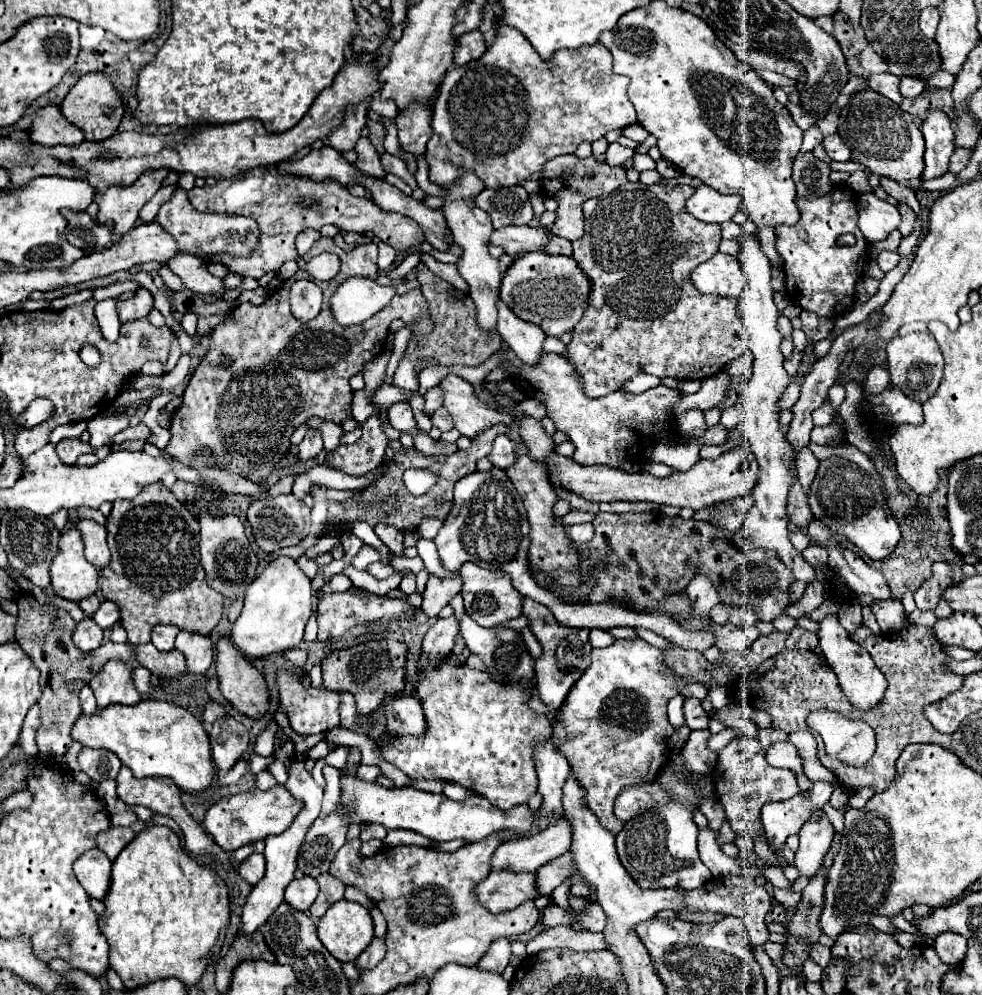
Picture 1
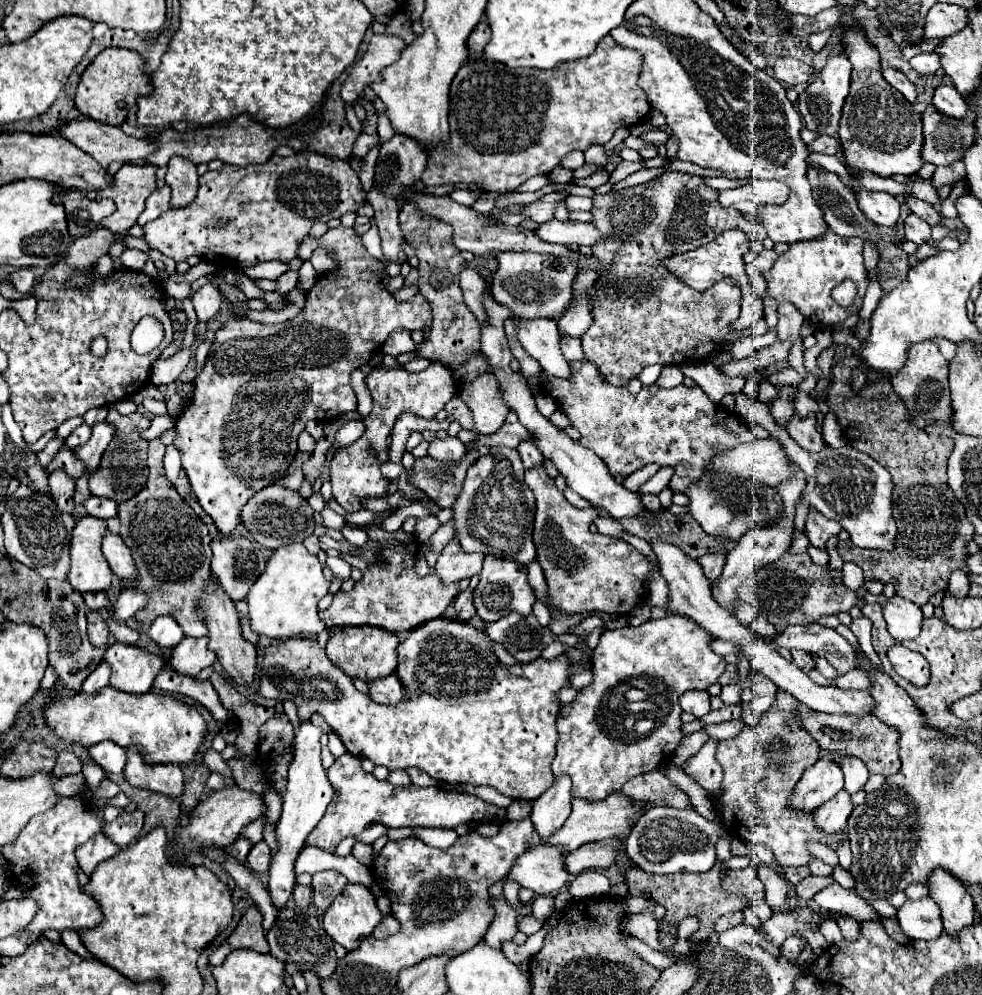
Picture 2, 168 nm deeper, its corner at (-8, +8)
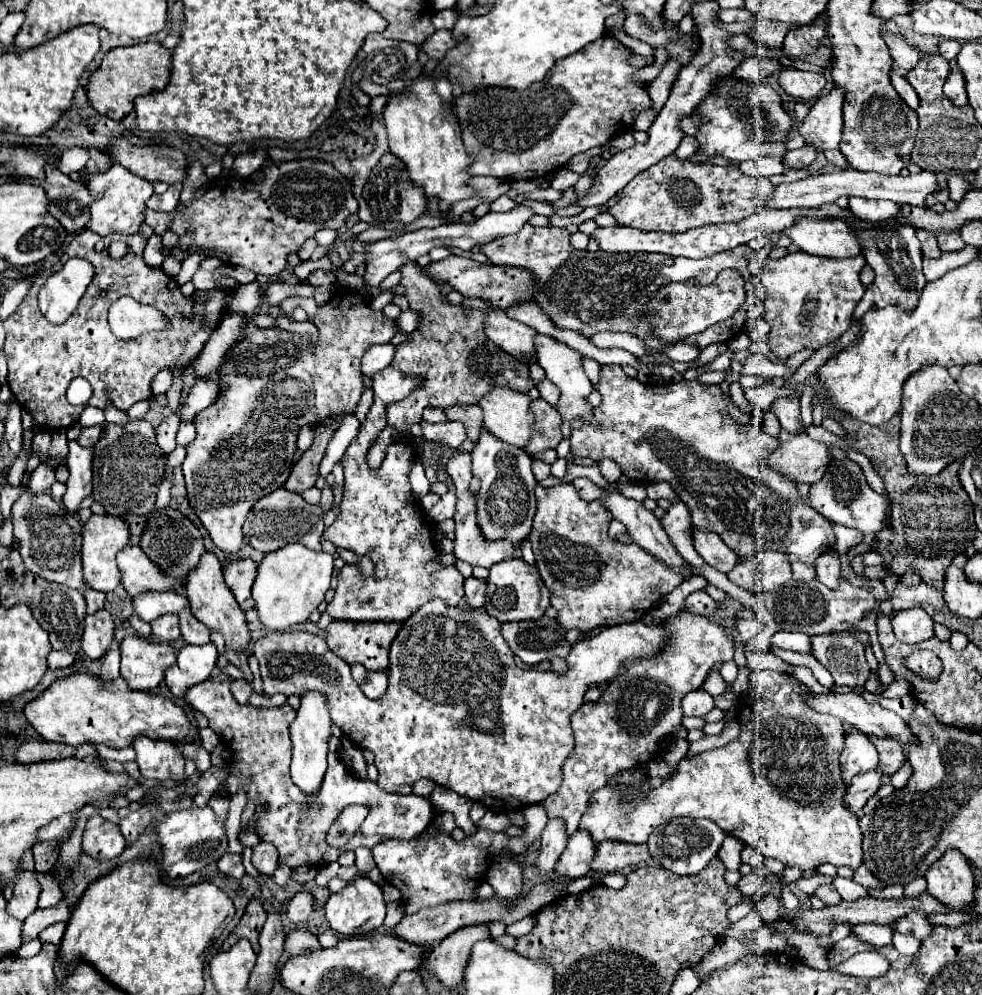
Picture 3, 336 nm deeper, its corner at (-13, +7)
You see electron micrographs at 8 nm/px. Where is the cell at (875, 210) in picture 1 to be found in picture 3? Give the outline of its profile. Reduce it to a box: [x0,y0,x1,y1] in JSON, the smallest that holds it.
[849,197,899,221]

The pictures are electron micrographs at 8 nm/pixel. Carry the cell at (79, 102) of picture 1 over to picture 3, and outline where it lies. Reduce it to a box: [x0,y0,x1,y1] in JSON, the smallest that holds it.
[87,43,171,121]

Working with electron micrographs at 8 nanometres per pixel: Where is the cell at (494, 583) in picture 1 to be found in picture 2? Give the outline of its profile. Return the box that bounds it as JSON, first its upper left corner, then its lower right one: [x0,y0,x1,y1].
[474,556,536,622]

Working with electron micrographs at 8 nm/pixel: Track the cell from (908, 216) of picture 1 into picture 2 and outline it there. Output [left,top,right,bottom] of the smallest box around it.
[904,214,930,244]

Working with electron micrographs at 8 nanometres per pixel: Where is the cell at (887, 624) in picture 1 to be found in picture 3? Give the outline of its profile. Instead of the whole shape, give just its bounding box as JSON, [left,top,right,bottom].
[891,609,935,645]

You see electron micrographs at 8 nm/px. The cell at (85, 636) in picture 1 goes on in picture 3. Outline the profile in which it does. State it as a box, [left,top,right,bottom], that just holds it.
[81,609,113,659]

